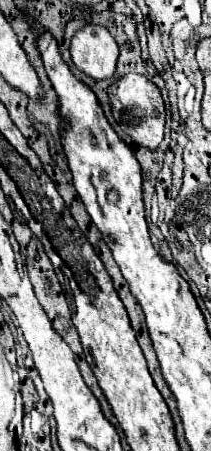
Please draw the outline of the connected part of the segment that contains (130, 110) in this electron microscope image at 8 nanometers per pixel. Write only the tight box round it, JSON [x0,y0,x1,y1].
[109,73,165,149]

